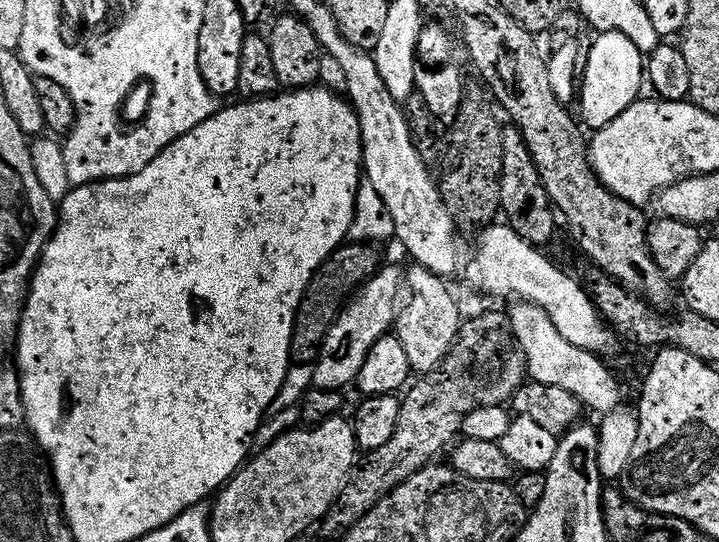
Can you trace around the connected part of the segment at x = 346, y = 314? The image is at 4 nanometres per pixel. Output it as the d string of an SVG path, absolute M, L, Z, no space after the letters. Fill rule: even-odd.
M388 266L381 267L380 271L355 293L354 299L336 319L336 325L320 348L320 356L314 365L316 373L313 374L311 382L315 387L344 390L347 389L347 384L351 385L355 381L374 342L393 331L401 296L402 272Z

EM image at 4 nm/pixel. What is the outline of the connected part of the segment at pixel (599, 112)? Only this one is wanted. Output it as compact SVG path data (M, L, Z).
M620 31L603 32L595 38L596 42L586 54L579 96L585 118L594 128L601 128L618 118L639 99L646 80L646 62L644 54L634 46L634 42Z

